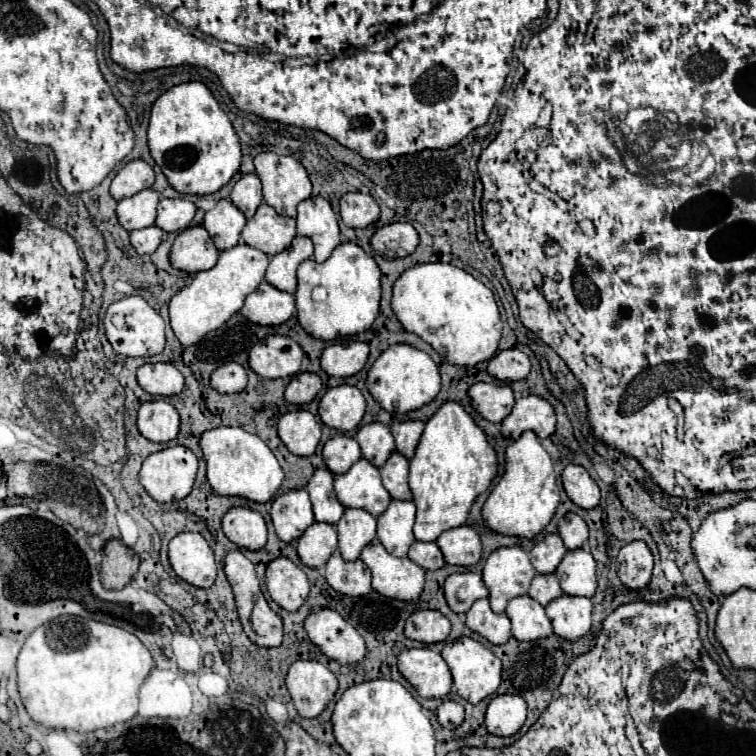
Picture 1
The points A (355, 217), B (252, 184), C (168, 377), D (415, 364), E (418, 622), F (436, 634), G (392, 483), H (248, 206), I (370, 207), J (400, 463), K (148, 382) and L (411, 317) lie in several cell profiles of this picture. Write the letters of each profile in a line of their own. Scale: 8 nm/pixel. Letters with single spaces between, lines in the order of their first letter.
A I
B H
C K
D
E F
G J
L

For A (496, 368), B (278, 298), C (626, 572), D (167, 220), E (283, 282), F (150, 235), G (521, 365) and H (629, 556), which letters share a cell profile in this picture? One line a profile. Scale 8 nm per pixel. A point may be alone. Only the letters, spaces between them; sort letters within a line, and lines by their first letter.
A G
B
C H
D
E
F

